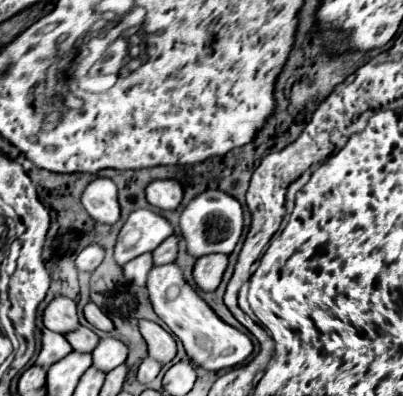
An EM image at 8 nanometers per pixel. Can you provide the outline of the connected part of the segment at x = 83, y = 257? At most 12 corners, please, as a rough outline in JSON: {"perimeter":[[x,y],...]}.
{"perimeter":[[96,243],[76,255],[78,271],[92,271],[102,263],[102,247]]}

